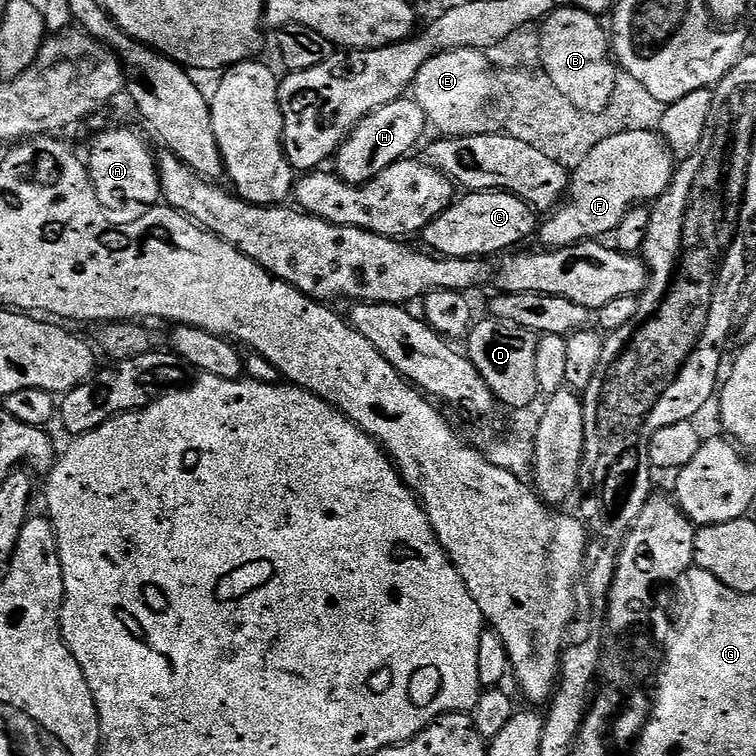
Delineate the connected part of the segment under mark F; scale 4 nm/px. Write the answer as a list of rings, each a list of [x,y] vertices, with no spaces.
[[[630,130],[626,133],[614,134],[605,141],[594,146],[582,164],[571,173],[570,183],[566,189],[566,199],[551,213],[548,221],[538,228],[538,240],[545,249],[565,248],[570,244],[579,244],[585,240],[604,238],[604,235],[615,233],[623,218],[632,208],[645,202],[655,202],[660,199],[672,181],[674,171],[674,153],[664,141],[659,131]]]

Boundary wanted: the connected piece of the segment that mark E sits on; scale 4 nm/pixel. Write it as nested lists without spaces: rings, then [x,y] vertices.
[[[456,48],[454,51],[436,53],[425,62],[414,81],[417,103],[424,112],[425,121],[439,131],[441,137],[470,137],[474,134],[492,133],[499,129],[494,116],[494,102],[498,94],[499,73],[492,67],[491,59],[483,49]]]

